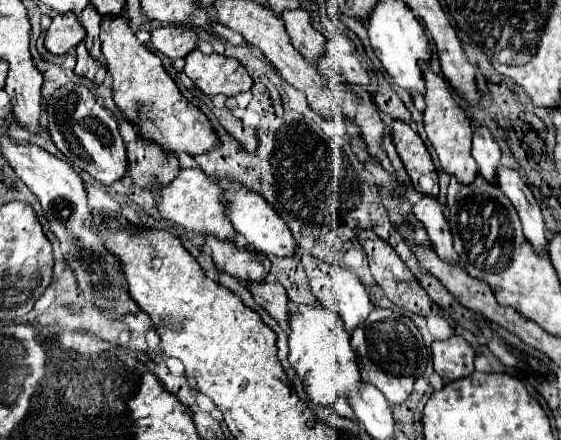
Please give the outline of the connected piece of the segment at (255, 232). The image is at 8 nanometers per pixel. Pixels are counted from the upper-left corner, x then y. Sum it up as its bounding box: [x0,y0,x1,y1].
[221,181,297,257]

